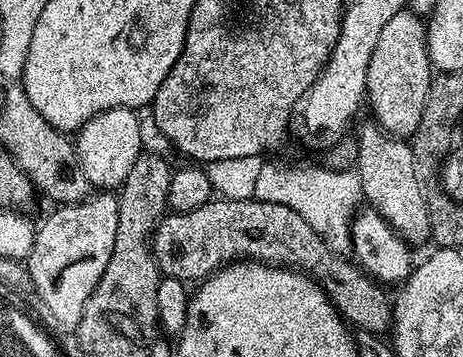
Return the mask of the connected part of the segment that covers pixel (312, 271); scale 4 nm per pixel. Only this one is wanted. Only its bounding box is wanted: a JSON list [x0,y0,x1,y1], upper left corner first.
[151,196,393,336]

